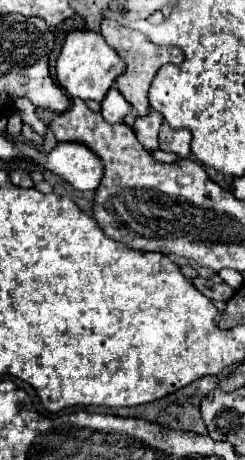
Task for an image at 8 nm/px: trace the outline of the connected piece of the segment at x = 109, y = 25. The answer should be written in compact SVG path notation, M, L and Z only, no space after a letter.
M103 18L101 20L101 34L105 36L105 40L109 42L109 46L113 46L119 54L119 58L125 62L125 72L119 76L117 80L117 88L121 90L121 94L129 100L129 104L139 112L139 114L147 114L149 110L149 100L147 100L147 94L149 94L149 86L151 86L151 80L155 78L157 70L163 66L163 64L179 64L183 60L183 52L179 48L165 48L165 46L155 46L151 44L151 40L147 40L145 34L141 32L135 32L135 30L129 30L121 24L117 24L115 20L109 20L109 18Z

